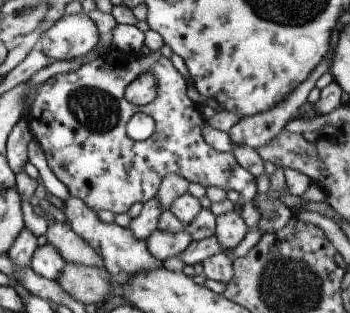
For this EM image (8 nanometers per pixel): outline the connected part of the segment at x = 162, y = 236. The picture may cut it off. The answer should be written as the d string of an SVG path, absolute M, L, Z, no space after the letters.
M156 229L146 237L146 247L152 257L164 262L174 255L180 255L191 243L192 237L188 230L180 233L166 233Z

